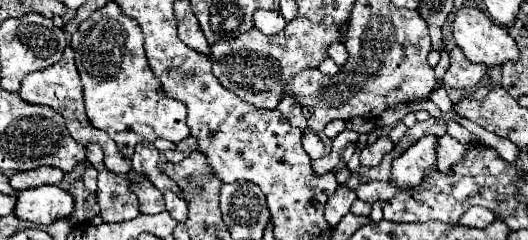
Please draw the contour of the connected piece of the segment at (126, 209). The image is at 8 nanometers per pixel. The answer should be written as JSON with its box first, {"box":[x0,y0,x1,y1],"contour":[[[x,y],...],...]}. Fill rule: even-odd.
{"box":[86,145,140,223],"contour":[[[88,145],[86,153],[88,153],[88,161],[98,169],[100,219],[104,223],[120,223],[134,219],[140,211],[130,181],[122,175],[114,175],[112,171],[104,169],[100,145]]]}

